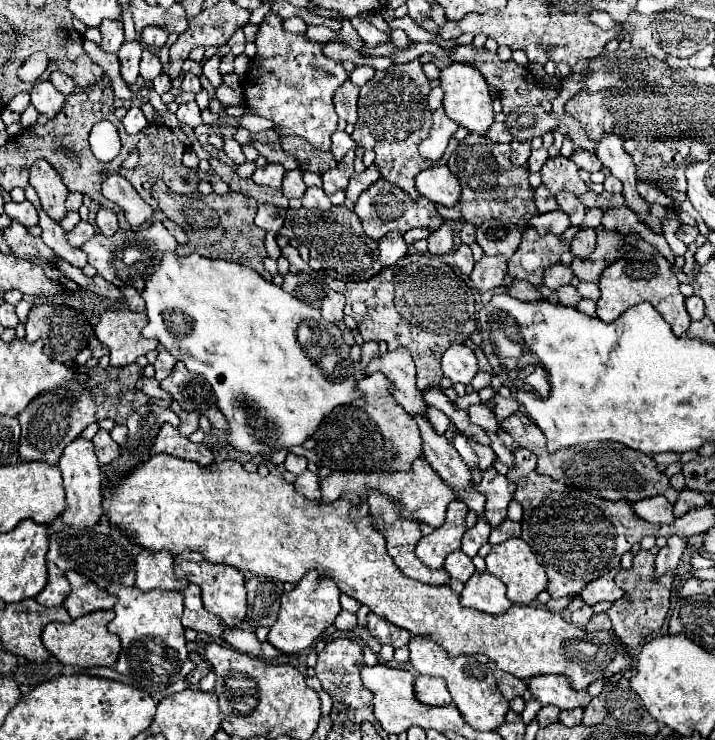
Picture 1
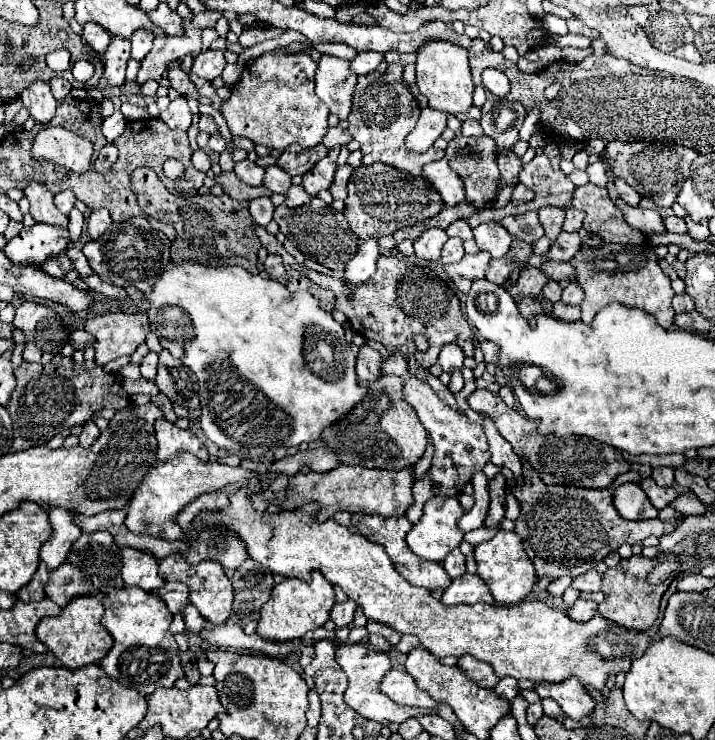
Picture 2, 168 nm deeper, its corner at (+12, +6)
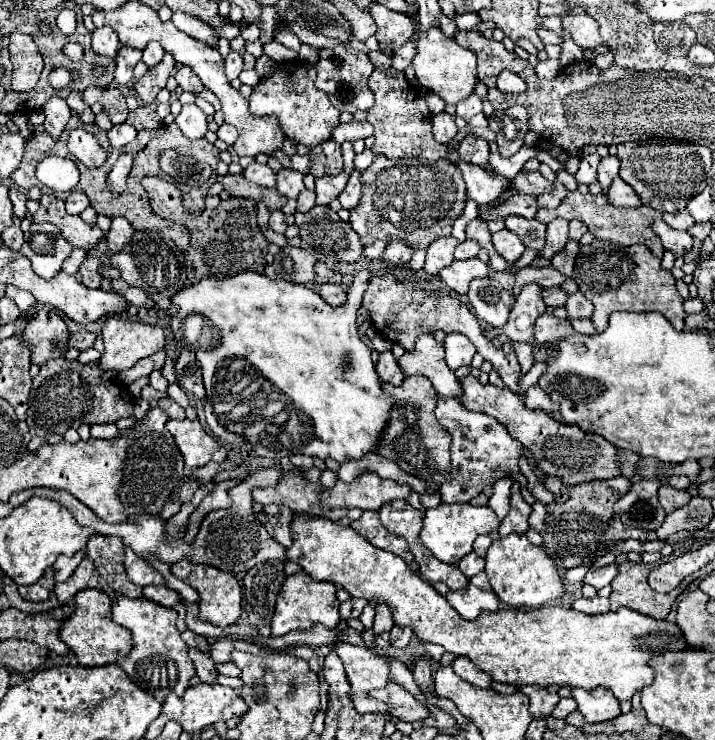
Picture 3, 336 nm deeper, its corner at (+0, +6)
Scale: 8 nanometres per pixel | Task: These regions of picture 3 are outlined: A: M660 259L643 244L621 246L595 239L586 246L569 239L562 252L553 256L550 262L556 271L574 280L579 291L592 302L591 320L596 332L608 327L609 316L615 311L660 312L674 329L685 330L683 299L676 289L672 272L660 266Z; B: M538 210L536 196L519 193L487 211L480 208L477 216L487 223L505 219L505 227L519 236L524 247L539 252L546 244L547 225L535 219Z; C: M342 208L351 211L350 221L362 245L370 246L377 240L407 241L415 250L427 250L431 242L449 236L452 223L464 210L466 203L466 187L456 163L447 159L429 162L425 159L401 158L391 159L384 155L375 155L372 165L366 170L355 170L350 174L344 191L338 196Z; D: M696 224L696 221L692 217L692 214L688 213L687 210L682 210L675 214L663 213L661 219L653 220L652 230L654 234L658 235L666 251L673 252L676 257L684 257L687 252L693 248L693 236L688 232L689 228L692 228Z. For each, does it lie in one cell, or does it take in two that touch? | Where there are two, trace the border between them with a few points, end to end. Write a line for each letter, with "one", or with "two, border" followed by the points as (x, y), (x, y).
A: two, border (580, 245), (573, 264), (571, 278)
B: two, border (504, 218), (514, 214), (534, 219)
C: two, border (361, 171), (359, 175), (360, 199), (351, 211)
D: two, border (661, 219), (672, 227), (687, 230)

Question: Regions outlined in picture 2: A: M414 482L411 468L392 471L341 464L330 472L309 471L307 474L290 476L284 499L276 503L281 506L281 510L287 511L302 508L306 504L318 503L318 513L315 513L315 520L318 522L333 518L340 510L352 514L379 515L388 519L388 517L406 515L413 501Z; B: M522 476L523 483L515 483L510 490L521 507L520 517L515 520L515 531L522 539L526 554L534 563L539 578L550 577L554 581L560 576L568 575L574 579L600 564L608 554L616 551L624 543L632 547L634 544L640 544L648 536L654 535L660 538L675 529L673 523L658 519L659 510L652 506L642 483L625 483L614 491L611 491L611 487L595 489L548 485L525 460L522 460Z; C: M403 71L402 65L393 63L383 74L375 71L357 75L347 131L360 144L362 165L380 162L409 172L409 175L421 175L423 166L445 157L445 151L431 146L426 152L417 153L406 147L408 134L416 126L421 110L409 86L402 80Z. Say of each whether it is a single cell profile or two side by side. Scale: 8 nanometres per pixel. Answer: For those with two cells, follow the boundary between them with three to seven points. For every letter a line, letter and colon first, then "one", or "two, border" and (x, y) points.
A: one
B: two, border (613, 491), (613, 507), (624, 519), (638, 520), (657, 517)
C: one

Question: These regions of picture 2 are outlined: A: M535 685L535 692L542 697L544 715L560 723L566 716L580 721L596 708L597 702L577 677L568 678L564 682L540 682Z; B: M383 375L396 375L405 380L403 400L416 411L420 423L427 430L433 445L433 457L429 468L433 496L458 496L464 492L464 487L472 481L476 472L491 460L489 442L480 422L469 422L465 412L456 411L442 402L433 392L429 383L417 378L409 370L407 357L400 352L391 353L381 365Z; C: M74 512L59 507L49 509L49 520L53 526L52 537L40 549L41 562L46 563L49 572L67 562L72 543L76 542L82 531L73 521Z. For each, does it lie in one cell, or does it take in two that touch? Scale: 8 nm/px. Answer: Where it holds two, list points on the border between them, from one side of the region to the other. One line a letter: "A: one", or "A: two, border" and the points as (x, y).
A: two, border (542, 699), (550, 696), (559, 705), (565, 716)
B: one
C: one

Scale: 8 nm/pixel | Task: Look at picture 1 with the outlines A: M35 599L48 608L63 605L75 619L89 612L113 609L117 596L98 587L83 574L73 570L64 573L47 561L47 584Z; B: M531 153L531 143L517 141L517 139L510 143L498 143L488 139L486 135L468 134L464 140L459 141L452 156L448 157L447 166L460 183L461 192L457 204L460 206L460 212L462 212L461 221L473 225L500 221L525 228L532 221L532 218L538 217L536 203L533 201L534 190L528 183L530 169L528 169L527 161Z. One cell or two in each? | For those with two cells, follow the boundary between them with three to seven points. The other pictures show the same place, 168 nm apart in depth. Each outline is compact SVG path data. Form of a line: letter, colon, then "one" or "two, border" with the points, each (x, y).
A: two, border (65, 573), (70, 590), (63, 600), (63, 604)
B: two, border (510, 143), (510, 159), (516, 165), (526, 165)

